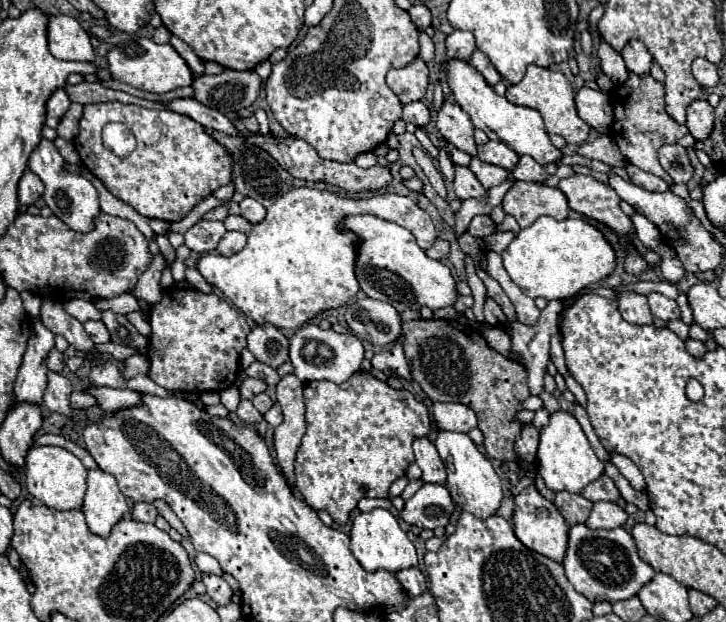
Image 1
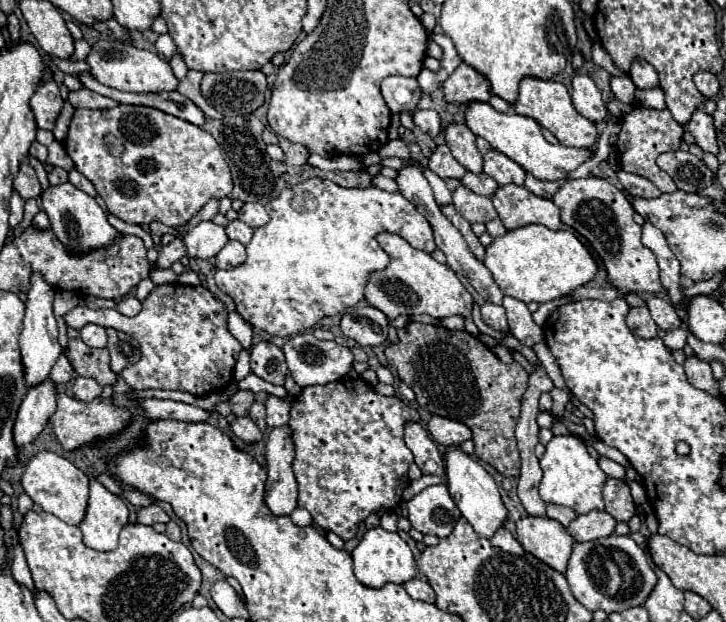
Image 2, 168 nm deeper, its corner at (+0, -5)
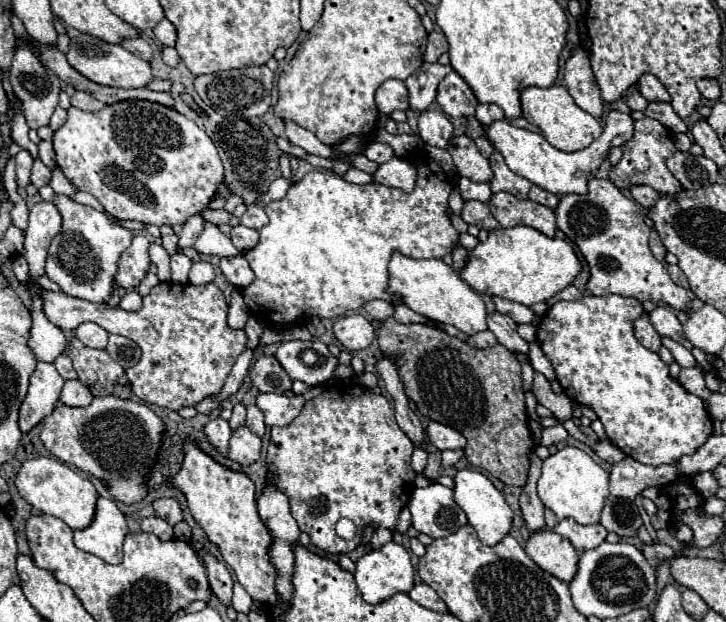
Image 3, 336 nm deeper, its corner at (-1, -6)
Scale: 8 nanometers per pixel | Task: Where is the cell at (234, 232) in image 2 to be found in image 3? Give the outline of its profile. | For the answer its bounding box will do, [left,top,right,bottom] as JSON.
[231,225,259,253]

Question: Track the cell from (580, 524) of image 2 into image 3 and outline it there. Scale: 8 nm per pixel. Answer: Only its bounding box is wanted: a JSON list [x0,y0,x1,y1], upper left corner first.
[553,519,607,551]

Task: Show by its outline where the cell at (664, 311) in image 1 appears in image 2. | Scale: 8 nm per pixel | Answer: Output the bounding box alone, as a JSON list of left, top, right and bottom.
[648,296,680,330]

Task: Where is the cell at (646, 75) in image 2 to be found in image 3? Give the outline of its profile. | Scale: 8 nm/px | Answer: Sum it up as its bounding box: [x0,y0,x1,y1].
[639,73,669,101]

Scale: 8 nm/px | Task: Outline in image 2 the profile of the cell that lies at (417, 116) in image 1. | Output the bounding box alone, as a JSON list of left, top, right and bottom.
[414,110,442,138]

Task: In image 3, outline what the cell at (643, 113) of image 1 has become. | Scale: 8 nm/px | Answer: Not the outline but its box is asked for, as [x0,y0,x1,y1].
[609,117,683,195]

